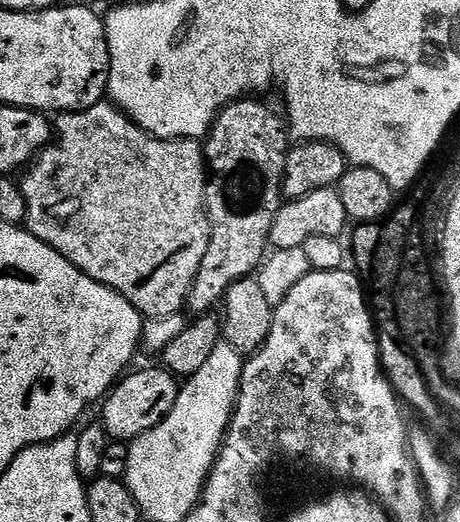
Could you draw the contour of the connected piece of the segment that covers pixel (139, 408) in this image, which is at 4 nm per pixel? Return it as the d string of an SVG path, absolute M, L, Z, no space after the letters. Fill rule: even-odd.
M163 366L140 368L137 372L131 372L129 371L109 391L102 404L104 407L104 417L102 417L104 429L107 430L109 437L116 442L131 442L144 436L150 430L154 430L168 417L170 410L174 410L174 402L182 387L181 381Z

